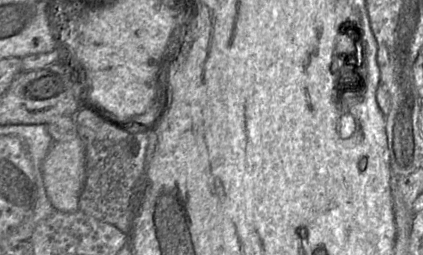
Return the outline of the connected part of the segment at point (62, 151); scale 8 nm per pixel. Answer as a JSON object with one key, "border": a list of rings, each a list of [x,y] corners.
{"border":[[[77,136],[68,140],[54,141],[41,165],[41,174],[47,197],[57,211],[79,210],[79,197],[86,177],[85,144]]]}

